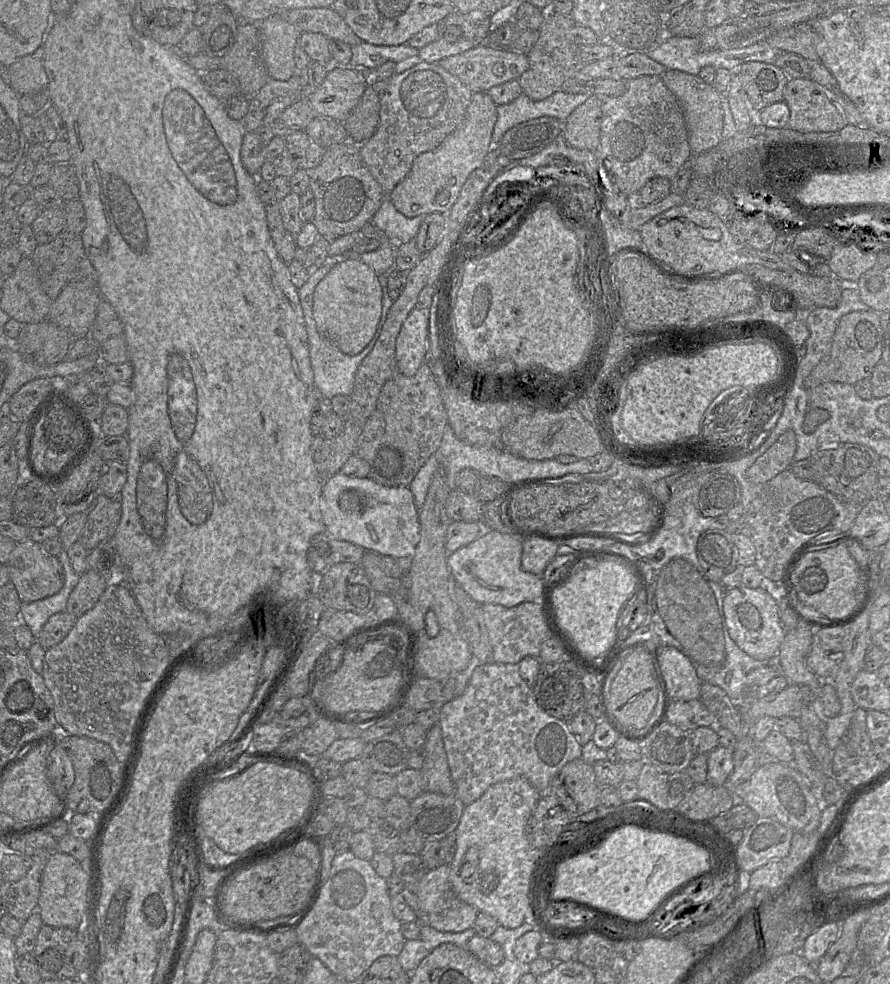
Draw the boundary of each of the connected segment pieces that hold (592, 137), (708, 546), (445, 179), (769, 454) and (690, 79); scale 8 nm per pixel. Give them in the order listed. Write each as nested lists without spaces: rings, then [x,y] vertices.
[[[591,95],[568,116],[562,135],[573,147],[595,151],[599,144],[603,97]]]
[[[724,529],[703,532],[698,538],[696,553],[704,576],[715,583],[738,566],[737,548],[731,534]]]
[[[473,93],[462,124],[439,147],[418,155],[408,175],[391,194],[386,194],[395,208],[408,218],[433,212],[448,213],[471,172],[483,163],[492,148],[491,137],[496,121],[497,105],[488,93]]]
[[[787,430],[746,471],[746,478],[755,485],[765,485],[790,468],[796,448],[796,435],[792,430]]]
[[[666,70],[661,78],[666,87],[677,97],[688,128],[688,142],[693,154],[708,151],[722,140],[723,109],[720,94],[712,85],[703,82],[698,75],[678,70]]]

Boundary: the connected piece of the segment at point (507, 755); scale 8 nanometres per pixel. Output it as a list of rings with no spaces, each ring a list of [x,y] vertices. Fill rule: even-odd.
[[[496,662],[476,663],[473,664],[473,672],[465,691],[451,701],[446,701],[440,708],[439,724],[442,731],[444,748],[447,755],[448,766],[452,781],[455,785],[455,795],[465,804],[468,805],[477,800],[491,785],[510,780],[512,778],[524,778],[534,786],[539,792],[548,792],[549,786],[553,779],[560,773],[563,766],[574,760],[581,759],[582,746],[576,740],[573,733],[568,728],[567,722],[563,722],[547,714],[536,702],[530,687],[524,682],[519,674],[518,664],[504,664]]]

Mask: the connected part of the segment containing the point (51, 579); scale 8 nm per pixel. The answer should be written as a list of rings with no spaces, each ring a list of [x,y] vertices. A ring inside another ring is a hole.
[[[31,539],[16,543],[6,566],[10,582],[14,584],[22,603],[31,603],[55,595],[64,585],[64,570],[58,558],[46,553],[41,543]]]

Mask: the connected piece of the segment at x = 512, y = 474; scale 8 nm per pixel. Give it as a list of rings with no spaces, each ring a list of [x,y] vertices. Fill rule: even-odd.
[[[447,425],[444,429],[439,448],[430,456],[409,485],[409,489],[413,494],[415,505],[418,510],[424,505],[428,488],[438,464],[440,467],[443,467],[446,472],[450,491],[456,489],[455,476],[463,469],[472,469],[476,471],[479,476],[493,476],[504,482],[530,477],[542,480],[557,477],[576,478],[581,476],[580,474],[592,472],[592,465],[590,464],[589,458],[579,458],[576,462],[569,464],[563,464],[555,458],[544,460],[525,459],[504,450],[502,447],[483,447],[467,444],[458,439],[453,429]]]

